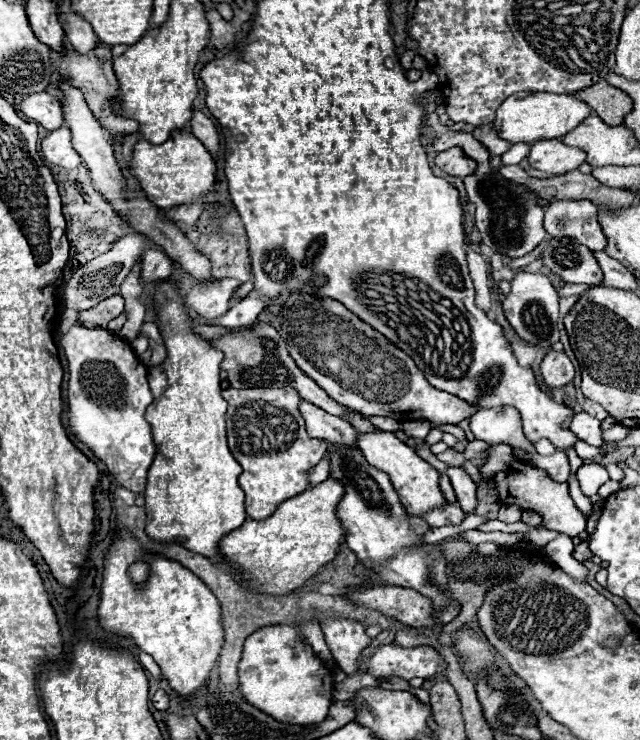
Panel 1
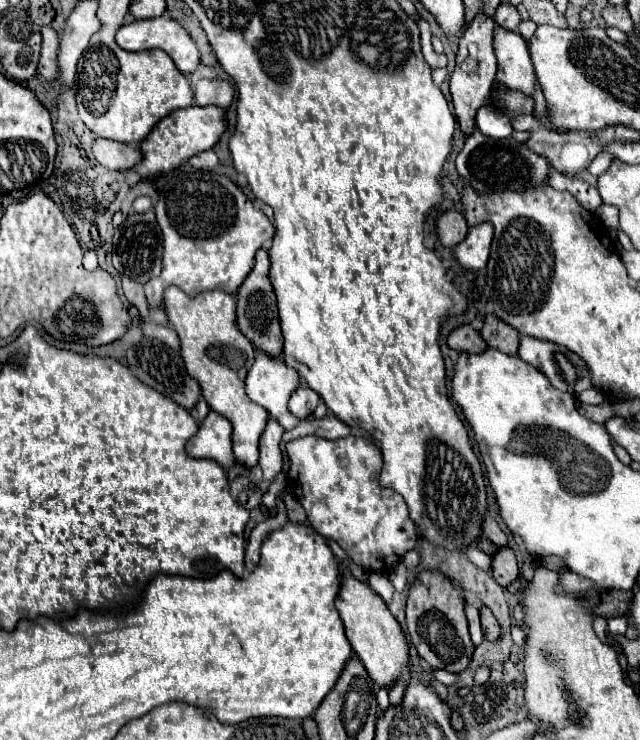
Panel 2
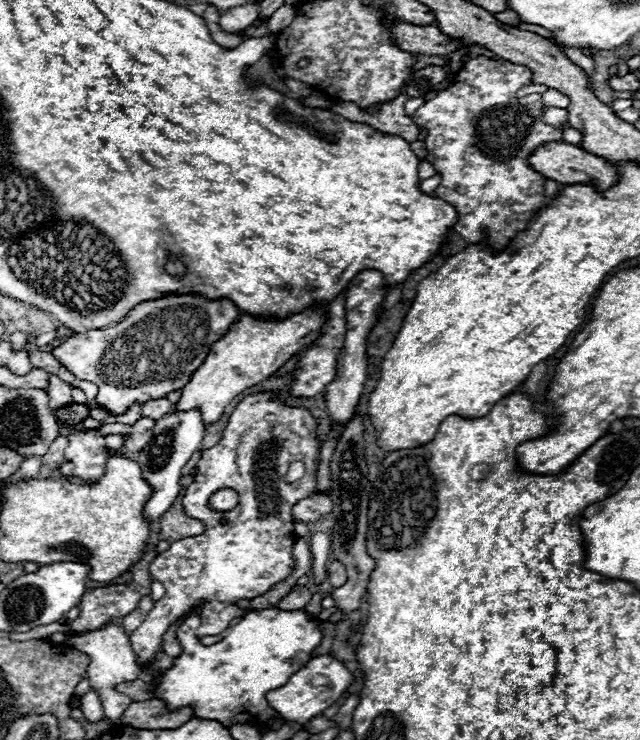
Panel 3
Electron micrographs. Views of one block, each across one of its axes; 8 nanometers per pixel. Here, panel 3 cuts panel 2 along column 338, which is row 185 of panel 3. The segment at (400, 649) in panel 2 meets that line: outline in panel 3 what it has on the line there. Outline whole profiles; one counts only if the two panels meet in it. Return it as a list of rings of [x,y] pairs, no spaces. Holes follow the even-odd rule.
[[[550,142],[550,144],[540,146],[530,156],[528,162],[532,168],[536,168],[536,172],[544,174],[550,180],[556,180],[558,184],[592,184],[596,190],[608,190],[620,178],[616,164],[612,164],[600,156],[592,156],[586,150],[572,146],[572,144],[564,144],[564,142]]]

